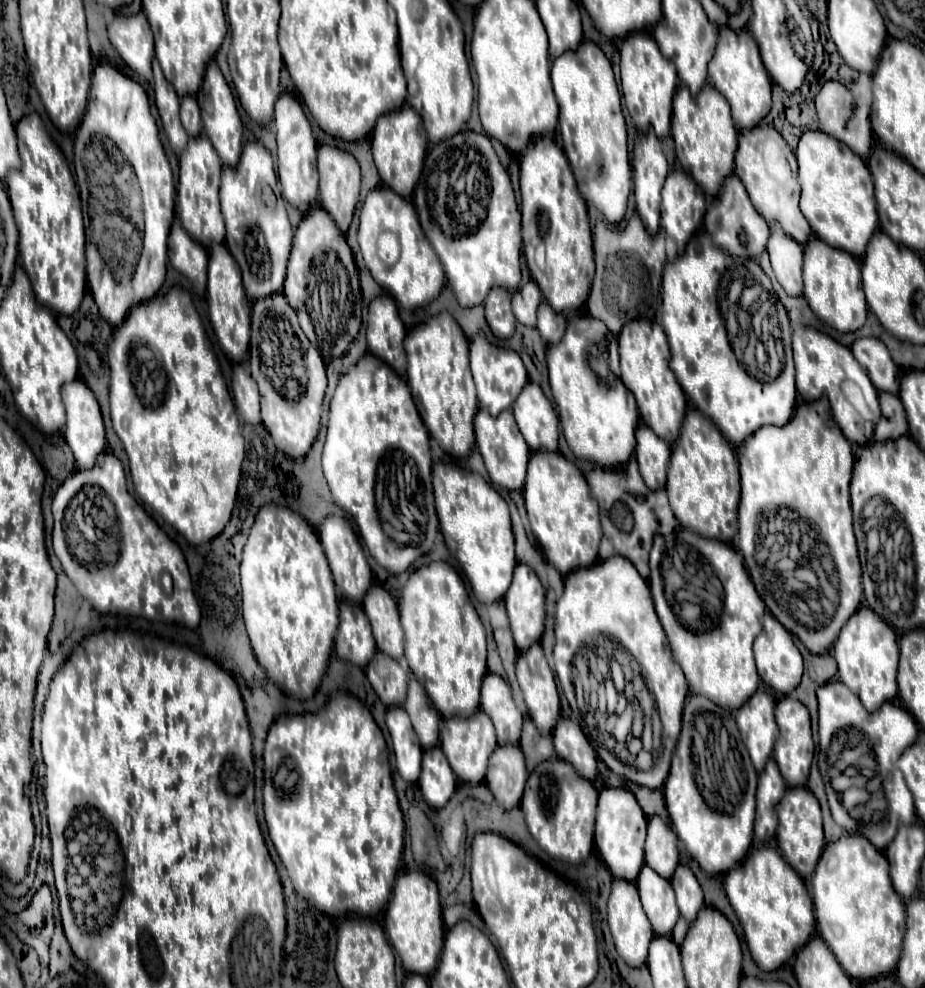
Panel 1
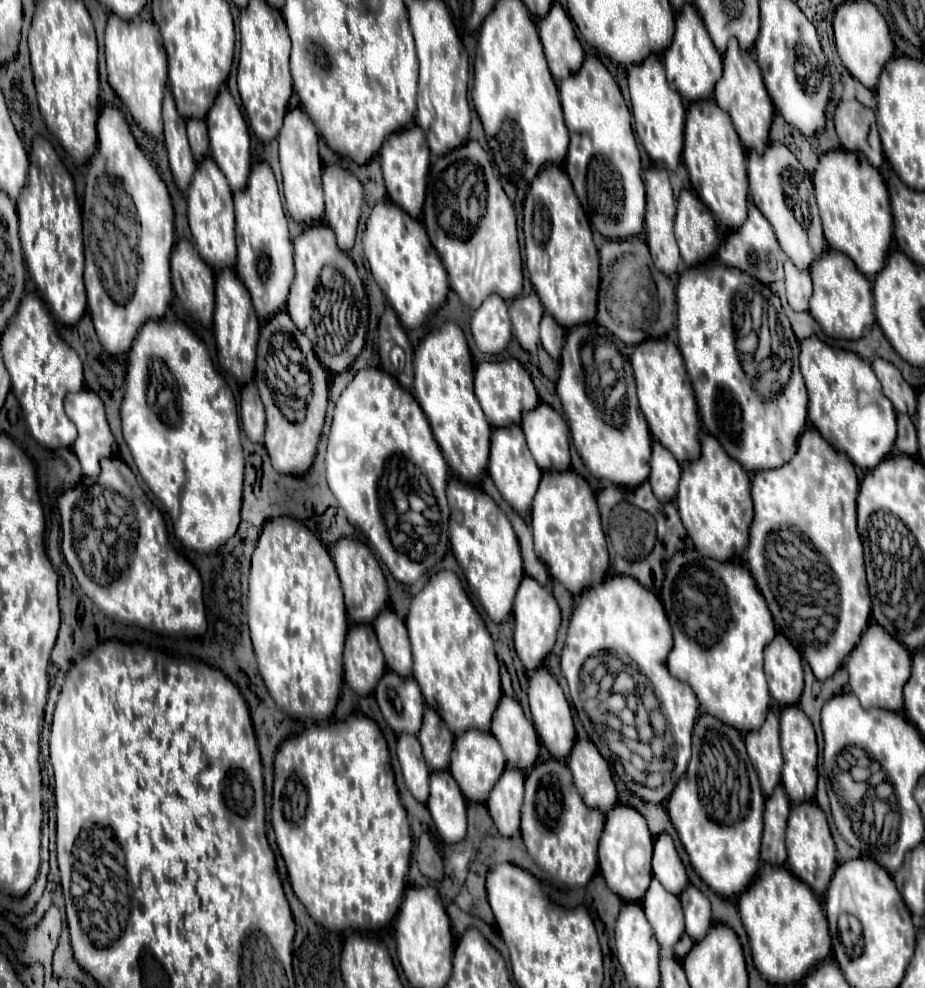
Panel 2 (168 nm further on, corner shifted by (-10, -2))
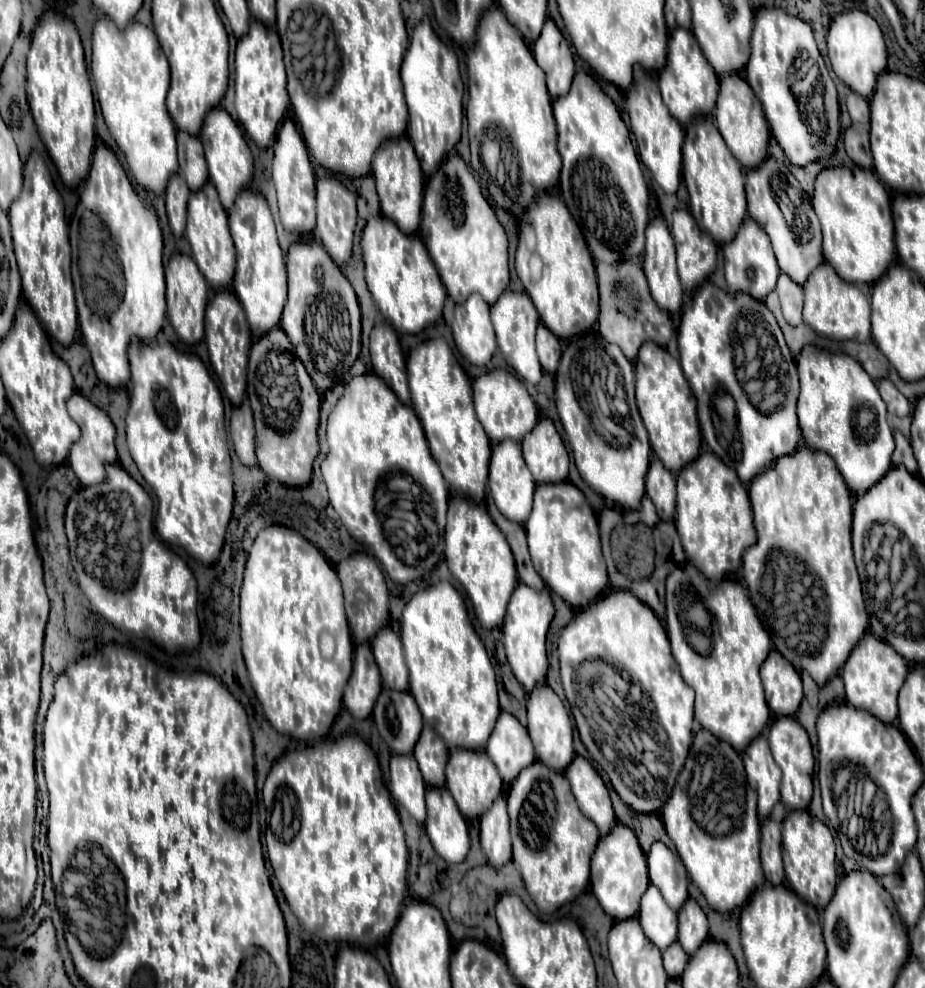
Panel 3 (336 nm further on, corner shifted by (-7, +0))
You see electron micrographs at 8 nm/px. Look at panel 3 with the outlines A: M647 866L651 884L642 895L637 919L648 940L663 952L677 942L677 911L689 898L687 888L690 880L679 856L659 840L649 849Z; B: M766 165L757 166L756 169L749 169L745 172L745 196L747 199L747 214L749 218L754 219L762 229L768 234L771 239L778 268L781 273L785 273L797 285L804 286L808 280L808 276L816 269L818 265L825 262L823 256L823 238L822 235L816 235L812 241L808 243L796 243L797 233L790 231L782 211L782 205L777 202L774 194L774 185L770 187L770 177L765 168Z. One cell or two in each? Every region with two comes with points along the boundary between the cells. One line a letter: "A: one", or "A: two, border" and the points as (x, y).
A: two, border (650, 884), (653, 884), (659, 890), (666, 903), (676, 912)
B: one

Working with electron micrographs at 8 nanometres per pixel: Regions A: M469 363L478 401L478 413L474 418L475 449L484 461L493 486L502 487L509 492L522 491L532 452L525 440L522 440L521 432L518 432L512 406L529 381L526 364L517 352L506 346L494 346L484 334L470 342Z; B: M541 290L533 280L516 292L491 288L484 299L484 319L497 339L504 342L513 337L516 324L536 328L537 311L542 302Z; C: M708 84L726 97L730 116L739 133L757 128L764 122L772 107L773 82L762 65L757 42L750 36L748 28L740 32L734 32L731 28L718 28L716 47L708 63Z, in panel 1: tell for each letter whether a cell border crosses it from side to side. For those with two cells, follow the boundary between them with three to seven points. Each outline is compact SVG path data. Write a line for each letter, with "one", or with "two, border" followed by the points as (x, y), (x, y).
A: two, border (478, 410), (483, 408), (493, 416), (504, 409), (509, 408), (511, 410)
B: two, border (512, 293), (511, 311), (518, 323)
C: one

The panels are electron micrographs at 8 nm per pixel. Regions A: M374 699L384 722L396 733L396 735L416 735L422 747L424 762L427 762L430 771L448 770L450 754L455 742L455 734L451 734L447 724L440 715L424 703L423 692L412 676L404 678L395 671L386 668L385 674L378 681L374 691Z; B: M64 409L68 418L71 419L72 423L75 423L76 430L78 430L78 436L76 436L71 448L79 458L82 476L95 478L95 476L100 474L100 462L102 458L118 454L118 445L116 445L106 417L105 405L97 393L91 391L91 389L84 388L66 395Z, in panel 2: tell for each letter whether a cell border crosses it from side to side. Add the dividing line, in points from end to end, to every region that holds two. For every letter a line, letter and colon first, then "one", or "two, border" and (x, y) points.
A: two, border (426, 706), (422, 713), (421, 726), (416, 736)
B: one

